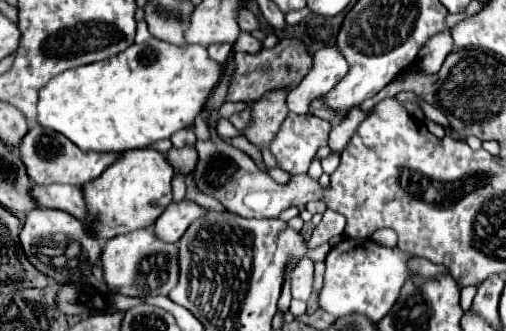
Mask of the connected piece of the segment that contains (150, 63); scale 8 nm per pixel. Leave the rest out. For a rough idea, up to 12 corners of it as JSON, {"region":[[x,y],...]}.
{"region":[[151,37],[39,91],[83,151],[189,127],[221,77],[207,47]]}

